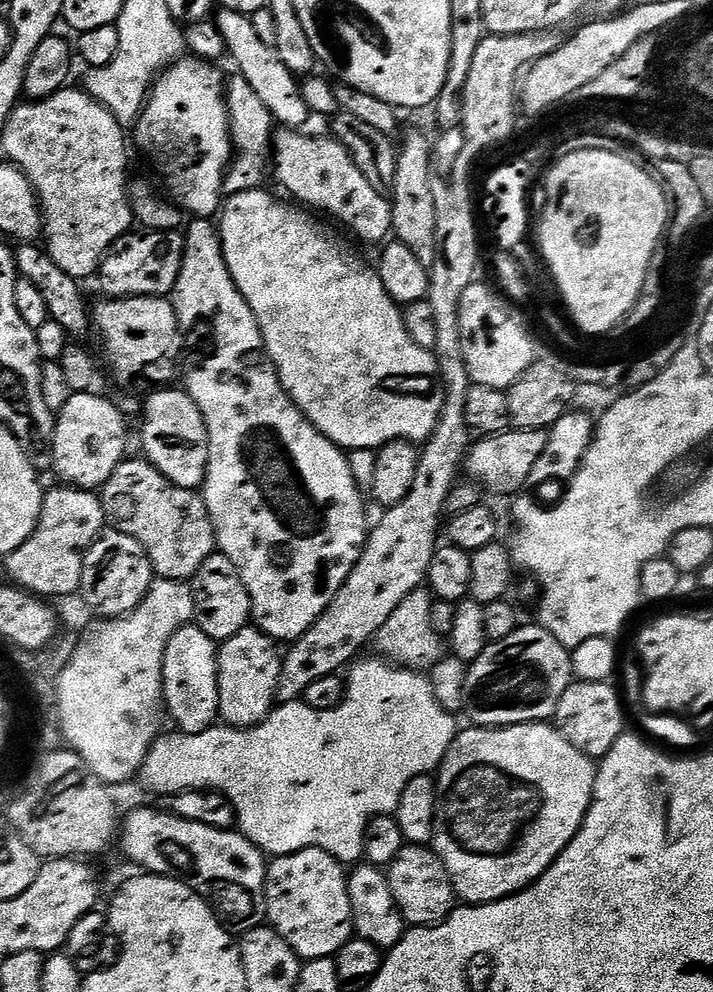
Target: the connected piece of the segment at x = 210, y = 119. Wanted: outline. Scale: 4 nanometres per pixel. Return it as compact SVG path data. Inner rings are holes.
M181 58L169 64L156 77L156 83L134 125L136 144L156 167L171 203L192 218L211 217L211 212L215 213L221 207L224 178L234 155L232 135L226 131L226 76L216 68L219 67L215 63L199 58Z

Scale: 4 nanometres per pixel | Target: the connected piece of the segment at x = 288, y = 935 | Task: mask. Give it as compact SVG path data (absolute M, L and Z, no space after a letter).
M307 848L306 850L298 850L294 854L275 857L275 859L267 865L267 870L268 877L264 883L264 910L267 923L295 950L301 961L307 962L309 960L317 960L318 958L335 957L336 953L342 950L342 946L346 946L346 942L353 939L354 936L354 929L352 927L352 907L350 906L350 894L348 893L348 872L346 871L345 865L333 858L326 850L322 850L321 848Z

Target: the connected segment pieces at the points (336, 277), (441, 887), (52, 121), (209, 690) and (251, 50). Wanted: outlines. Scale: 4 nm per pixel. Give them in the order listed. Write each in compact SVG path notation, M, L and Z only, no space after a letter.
M252 188L248 192L233 192L223 201L222 211L219 213L218 227L220 241L224 247L226 266L250 310L254 310L254 318L262 330L264 351L272 359L272 365L284 384L284 389L292 397L301 412L308 417L308 421L318 429L328 440L334 441L339 448L351 450L353 448L370 448L378 450L383 444L392 440L411 440L423 442L432 435L436 423L440 421L440 412L444 409L444 379L440 377L440 367L435 355L429 349L418 346L414 338L404 325L404 314L401 305L386 294L386 286L382 286L382 278L375 267L363 264L356 257L356 252L336 232L331 232L323 219L317 218L311 211L297 206L295 203L283 204L276 196L264 192L260 188Z
M408 844L392 859L387 874L390 890L394 894L394 902L400 907L405 925L438 924L449 916L457 903L458 897L452 889L450 874L431 847Z
M65 87L63 90L55 92L53 96L46 96L42 100L24 102L17 106L8 119L6 130L2 133L2 140L4 140L4 152L8 155L5 157L23 170L36 188L36 194L40 198L40 211L44 217L42 236L45 241L48 239L46 247L49 254L54 258L54 262L58 262L58 266L62 266L62 270L66 270L66 274L70 274L75 280L84 282L87 281L87 276L95 277L99 273L100 264L104 261L105 254L112 248L112 243L133 231L134 217L129 199L130 177L128 178L128 148L124 145L125 129L116 121L112 111L98 103L93 96L88 95L79 87L76 87L77 89L72 87Z
M195 623L180 627L167 643L163 658L164 702L167 713L171 714L179 731L200 734L217 723L220 714L218 656L217 643Z
M220 10L215 13L214 22L228 47L227 55L230 60L232 56L233 62L236 63L235 71L242 78L246 78L250 86L254 86L254 94L258 94L262 106L266 106L273 121L285 128L303 129L304 123L310 119L310 113L300 93L301 81L288 69L286 62L278 58L275 47L258 38L251 15L244 15L237 10L230 12Z

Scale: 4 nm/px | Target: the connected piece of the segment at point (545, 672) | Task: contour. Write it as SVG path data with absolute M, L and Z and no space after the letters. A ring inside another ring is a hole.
M521 626L510 638L491 641L488 649L468 664L466 678L466 698L464 707L473 725L482 728L509 728L512 724L534 724L548 722L555 717L558 702L562 702L562 694L566 694L569 684L573 683L572 657L569 649L554 638L546 629L533 626Z

